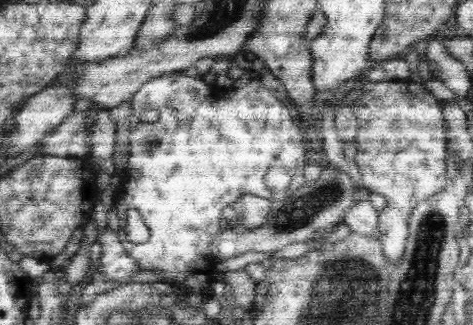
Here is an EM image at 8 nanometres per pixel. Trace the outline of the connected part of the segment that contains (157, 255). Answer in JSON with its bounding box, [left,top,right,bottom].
[113,72,310,292]

